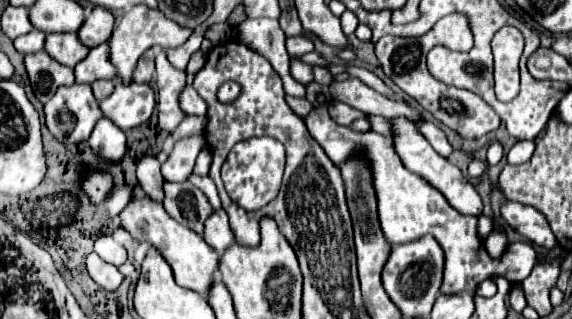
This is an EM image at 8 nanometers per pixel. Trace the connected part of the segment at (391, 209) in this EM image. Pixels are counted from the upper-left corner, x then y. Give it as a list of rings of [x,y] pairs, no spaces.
[[[325,107],[321,109],[313,109],[307,117],[305,117],[307,129],[311,133],[311,137],[323,147],[323,151],[327,153],[327,157],[339,165],[345,163],[347,159],[353,157],[365,157],[371,169],[371,177],[373,177],[373,189],[377,195],[377,213],[379,213],[379,223],[381,223],[381,231],[387,237],[389,245],[399,245],[399,243],[409,243],[415,241],[423,235],[433,235],[437,239],[437,243],[441,245],[443,253],[445,253],[445,269],[443,269],[443,283],[441,283],[441,293],[451,295],[451,293],[475,293],[477,285],[485,279],[489,279],[493,273],[503,275],[509,279],[509,283],[521,283],[531,269],[535,267],[539,253],[537,249],[530,243],[511,243],[505,249],[505,265],[501,265],[499,259],[491,259],[491,257],[479,257],[483,253],[483,243],[477,237],[477,217],[471,215],[461,215],[459,211],[455,211],[447,199],[433,189],[427,181],[423,181],[419,175],[409,173],[401,159],[397,157],[397,153],[393,151],[393,143],[391,137],[383,137],[375,131],[365,131],[365,133],[357,133],[349,127],[337,125]]]

